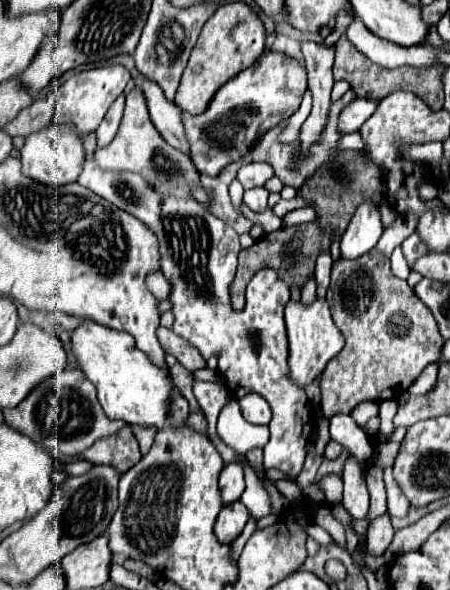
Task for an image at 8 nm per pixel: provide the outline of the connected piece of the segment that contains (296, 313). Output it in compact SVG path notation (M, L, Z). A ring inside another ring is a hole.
M315 300L309 306L303 306L301 302L289 302L285 306L285 324L287 324L287 340L289 340L287 376L297 386L305 388L323 372L329 358L333 358L341 352L341 348L345 346L345 340L343 340L343 334L339 332L339 328L335 326L335 322L331 320L329 306L325 300Z

